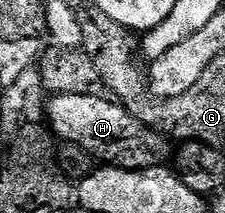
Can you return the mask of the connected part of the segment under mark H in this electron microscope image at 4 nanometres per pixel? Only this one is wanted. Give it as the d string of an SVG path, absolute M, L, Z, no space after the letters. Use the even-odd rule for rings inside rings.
M62 94L52 96L46 104L46 123L55 139L82 146L97 161L113 168L138 170L159 168L169 159L169 141L159 131L146 127L115 99L103 100L97 94ZM168 143L168 144L167 144Z

